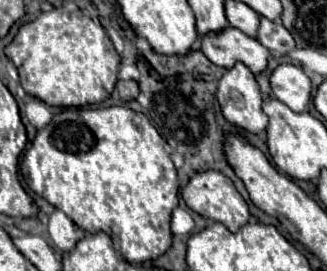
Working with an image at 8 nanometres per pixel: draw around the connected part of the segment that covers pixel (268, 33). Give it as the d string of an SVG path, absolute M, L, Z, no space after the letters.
M260 19L258 41L268 51L278 53L278 55L288 55L296 47L296 43L294 43L292 35L286 31L286 27L280 23L270 23L268 19Z

